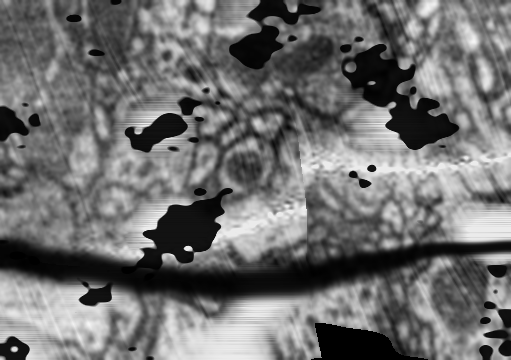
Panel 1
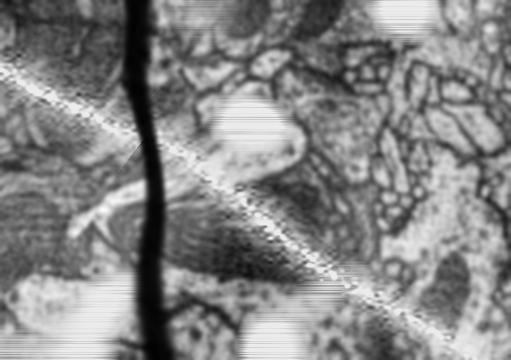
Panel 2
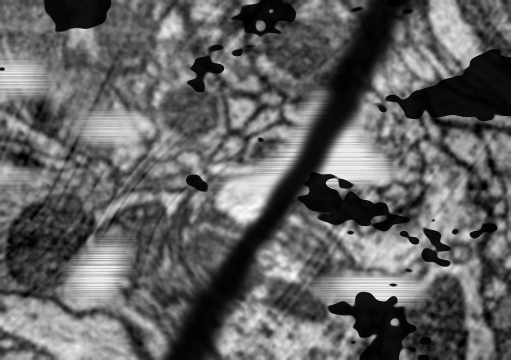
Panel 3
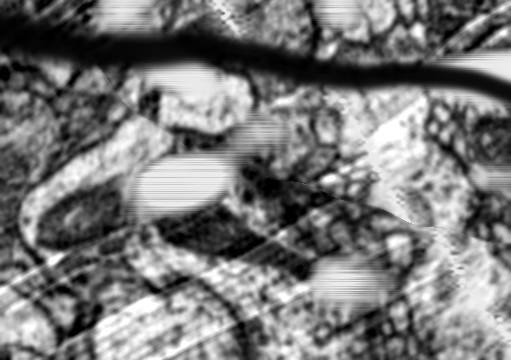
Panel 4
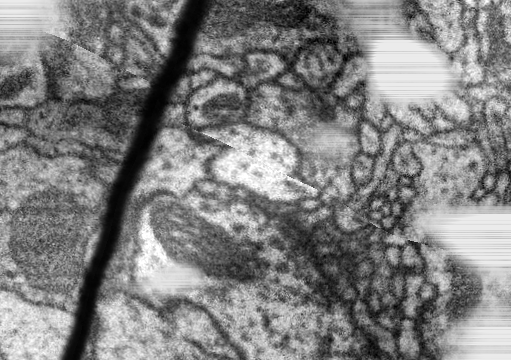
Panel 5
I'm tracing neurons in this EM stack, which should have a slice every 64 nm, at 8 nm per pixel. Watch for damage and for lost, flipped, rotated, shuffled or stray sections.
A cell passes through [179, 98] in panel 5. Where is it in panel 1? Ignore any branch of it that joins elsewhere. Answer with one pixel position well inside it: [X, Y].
[207, 159]

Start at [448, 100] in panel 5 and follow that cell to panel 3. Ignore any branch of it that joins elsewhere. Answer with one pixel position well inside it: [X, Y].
[423, 70]

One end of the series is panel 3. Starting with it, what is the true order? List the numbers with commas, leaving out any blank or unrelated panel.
3, 1, 2, 4, 5

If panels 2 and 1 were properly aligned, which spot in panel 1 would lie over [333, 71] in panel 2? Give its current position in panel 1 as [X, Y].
[329, 111]

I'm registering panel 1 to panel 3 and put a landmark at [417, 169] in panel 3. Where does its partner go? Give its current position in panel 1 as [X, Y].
[437, 200]

